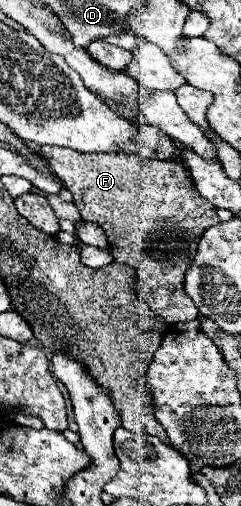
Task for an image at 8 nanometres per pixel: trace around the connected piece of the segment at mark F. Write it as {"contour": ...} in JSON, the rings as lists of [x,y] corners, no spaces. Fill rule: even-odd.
{"contour":[[[41,146],[39,154],[73,194],[83,220],[103,228],[115,262],[135,268],[137,296],[169,324],[195,320],[199,312],[183,290],[183,274],[203,230],[219,224],[219,218],[215,206],[199,196],[187,170],[171,160],[139,164],[127,154],[83,154],[59,146]]]}

